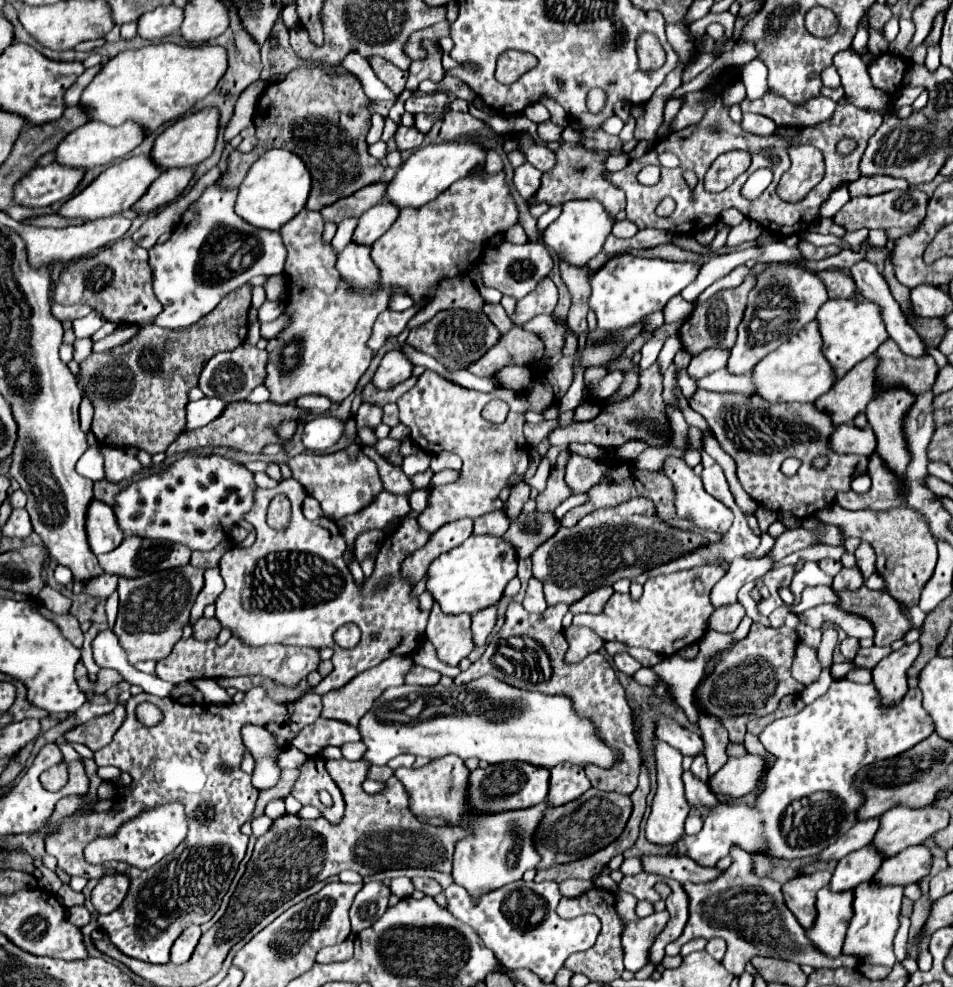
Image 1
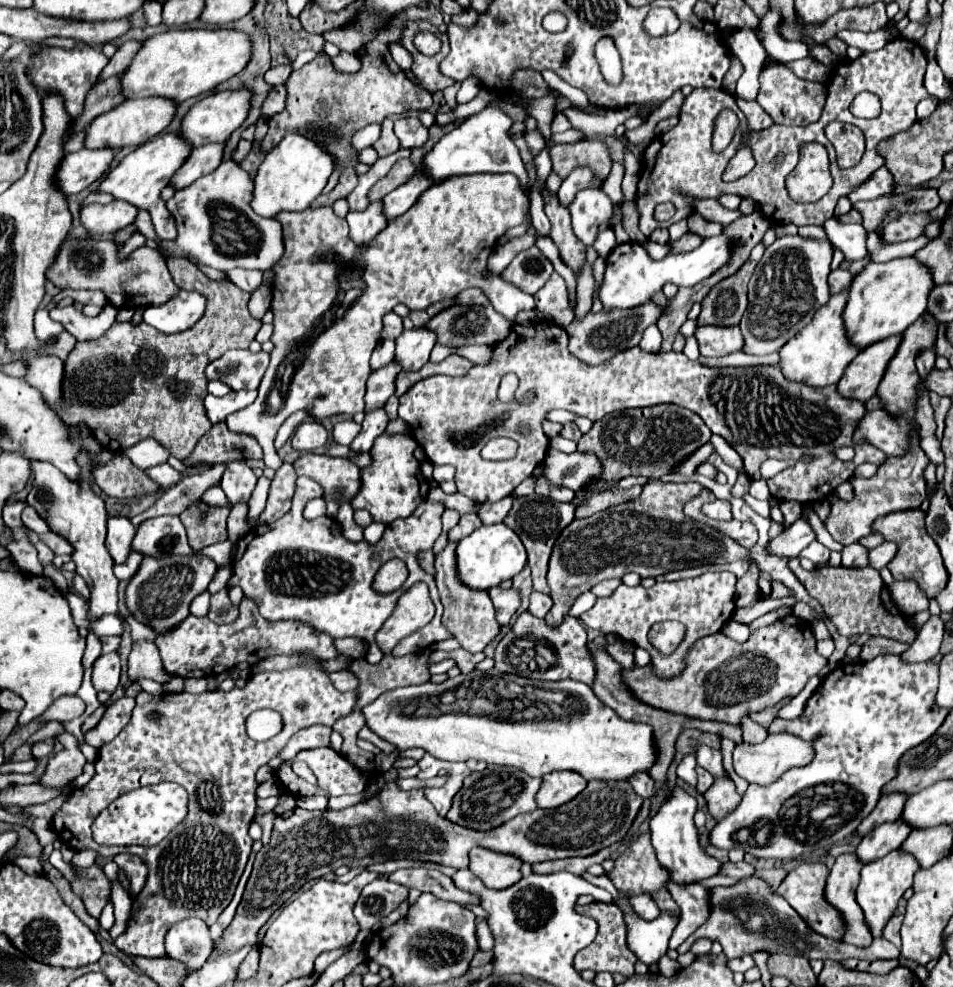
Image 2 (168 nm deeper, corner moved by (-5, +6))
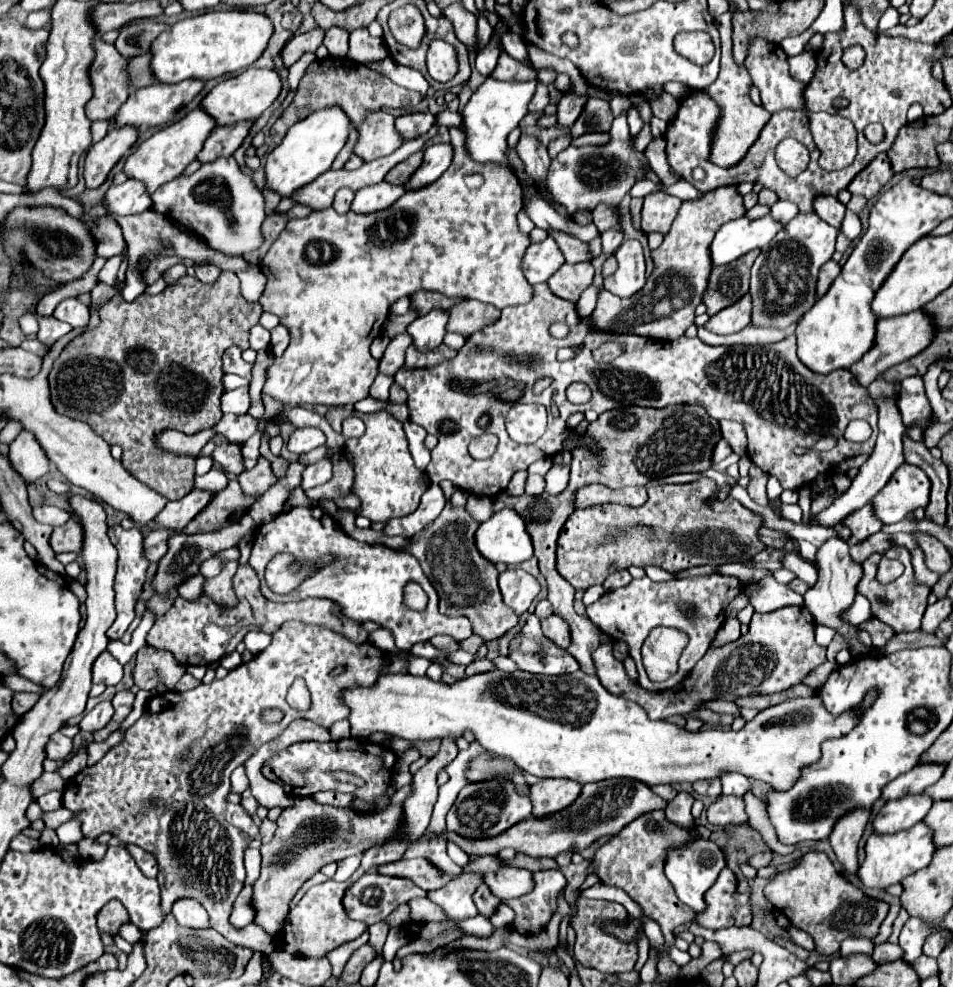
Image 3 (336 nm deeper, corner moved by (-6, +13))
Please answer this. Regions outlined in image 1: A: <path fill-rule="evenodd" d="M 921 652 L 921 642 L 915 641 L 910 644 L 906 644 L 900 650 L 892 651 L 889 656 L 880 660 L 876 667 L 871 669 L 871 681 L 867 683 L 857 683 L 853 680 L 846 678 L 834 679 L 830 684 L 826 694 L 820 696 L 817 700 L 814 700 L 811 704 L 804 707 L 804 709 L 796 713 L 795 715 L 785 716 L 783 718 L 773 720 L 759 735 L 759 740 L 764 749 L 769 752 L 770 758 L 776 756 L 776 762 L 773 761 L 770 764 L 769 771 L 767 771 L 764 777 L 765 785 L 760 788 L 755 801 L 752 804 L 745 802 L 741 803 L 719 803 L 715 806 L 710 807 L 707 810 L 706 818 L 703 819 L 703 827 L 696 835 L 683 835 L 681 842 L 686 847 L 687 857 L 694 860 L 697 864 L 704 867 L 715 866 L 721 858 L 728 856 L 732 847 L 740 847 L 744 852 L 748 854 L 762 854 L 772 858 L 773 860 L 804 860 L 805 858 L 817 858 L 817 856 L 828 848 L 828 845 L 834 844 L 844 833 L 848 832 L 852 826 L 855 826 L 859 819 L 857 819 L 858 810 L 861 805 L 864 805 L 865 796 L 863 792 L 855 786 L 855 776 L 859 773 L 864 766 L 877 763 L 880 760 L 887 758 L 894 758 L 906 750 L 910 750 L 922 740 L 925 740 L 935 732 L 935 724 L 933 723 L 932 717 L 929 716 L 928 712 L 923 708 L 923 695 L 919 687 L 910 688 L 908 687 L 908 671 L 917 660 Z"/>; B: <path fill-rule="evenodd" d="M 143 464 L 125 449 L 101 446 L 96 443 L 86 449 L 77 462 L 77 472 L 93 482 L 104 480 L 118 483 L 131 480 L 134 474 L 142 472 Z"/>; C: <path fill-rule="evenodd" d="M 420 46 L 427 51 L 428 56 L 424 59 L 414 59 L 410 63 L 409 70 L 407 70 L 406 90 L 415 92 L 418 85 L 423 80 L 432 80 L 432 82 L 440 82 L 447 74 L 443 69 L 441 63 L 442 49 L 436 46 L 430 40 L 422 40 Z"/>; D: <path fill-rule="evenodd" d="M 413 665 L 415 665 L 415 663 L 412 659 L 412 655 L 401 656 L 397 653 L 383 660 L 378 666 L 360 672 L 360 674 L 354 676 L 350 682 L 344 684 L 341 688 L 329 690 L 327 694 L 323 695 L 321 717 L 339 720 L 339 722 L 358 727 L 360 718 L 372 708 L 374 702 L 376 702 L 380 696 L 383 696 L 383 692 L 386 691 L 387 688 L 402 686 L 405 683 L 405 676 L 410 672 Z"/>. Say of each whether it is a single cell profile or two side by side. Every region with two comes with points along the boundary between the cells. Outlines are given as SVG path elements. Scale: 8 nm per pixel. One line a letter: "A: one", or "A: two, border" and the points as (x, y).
A: two, border (870, 681), (874, 684), (879, 693), (879, 698), (884, 704), (897, 703), (908, 688)
B: two, border (101, 446), (100, 453), (103, 456), (105, 477)
C: one
D: one

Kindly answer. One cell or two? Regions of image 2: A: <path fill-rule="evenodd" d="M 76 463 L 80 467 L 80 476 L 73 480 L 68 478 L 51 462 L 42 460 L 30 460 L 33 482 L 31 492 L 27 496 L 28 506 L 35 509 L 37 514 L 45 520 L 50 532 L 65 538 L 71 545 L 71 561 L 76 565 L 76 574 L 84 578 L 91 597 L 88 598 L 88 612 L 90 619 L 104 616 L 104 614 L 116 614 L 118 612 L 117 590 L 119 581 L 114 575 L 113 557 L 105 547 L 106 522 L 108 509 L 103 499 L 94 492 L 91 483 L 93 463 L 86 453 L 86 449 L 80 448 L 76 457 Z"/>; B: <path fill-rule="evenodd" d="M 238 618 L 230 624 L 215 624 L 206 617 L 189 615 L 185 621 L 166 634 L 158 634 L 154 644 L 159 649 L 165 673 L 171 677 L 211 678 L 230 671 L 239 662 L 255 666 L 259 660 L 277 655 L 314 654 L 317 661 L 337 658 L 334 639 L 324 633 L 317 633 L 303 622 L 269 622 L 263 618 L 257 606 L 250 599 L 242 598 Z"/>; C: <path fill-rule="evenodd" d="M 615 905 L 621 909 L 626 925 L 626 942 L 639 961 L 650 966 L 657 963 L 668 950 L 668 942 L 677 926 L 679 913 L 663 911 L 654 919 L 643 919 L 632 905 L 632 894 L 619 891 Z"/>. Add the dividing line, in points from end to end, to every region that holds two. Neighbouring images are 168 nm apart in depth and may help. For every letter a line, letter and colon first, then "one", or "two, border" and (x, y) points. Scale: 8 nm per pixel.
A: one
B: one
C: one

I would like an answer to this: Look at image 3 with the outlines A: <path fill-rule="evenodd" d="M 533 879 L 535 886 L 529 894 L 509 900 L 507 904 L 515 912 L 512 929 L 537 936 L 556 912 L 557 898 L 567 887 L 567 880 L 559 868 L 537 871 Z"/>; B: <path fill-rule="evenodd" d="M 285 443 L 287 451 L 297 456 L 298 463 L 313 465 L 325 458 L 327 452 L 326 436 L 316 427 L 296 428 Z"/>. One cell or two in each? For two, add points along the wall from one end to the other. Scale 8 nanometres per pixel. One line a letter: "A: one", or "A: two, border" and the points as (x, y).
A: one
B: two, border (324, 446), (318, 446), (297, 456)

